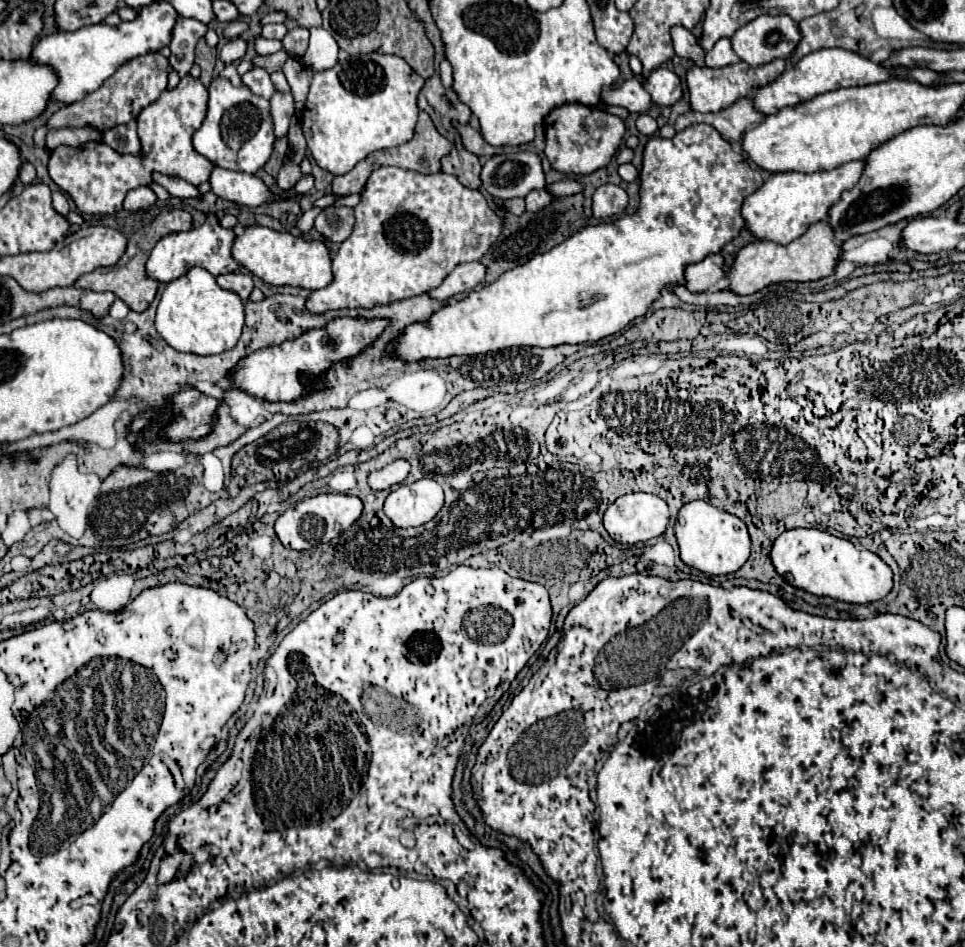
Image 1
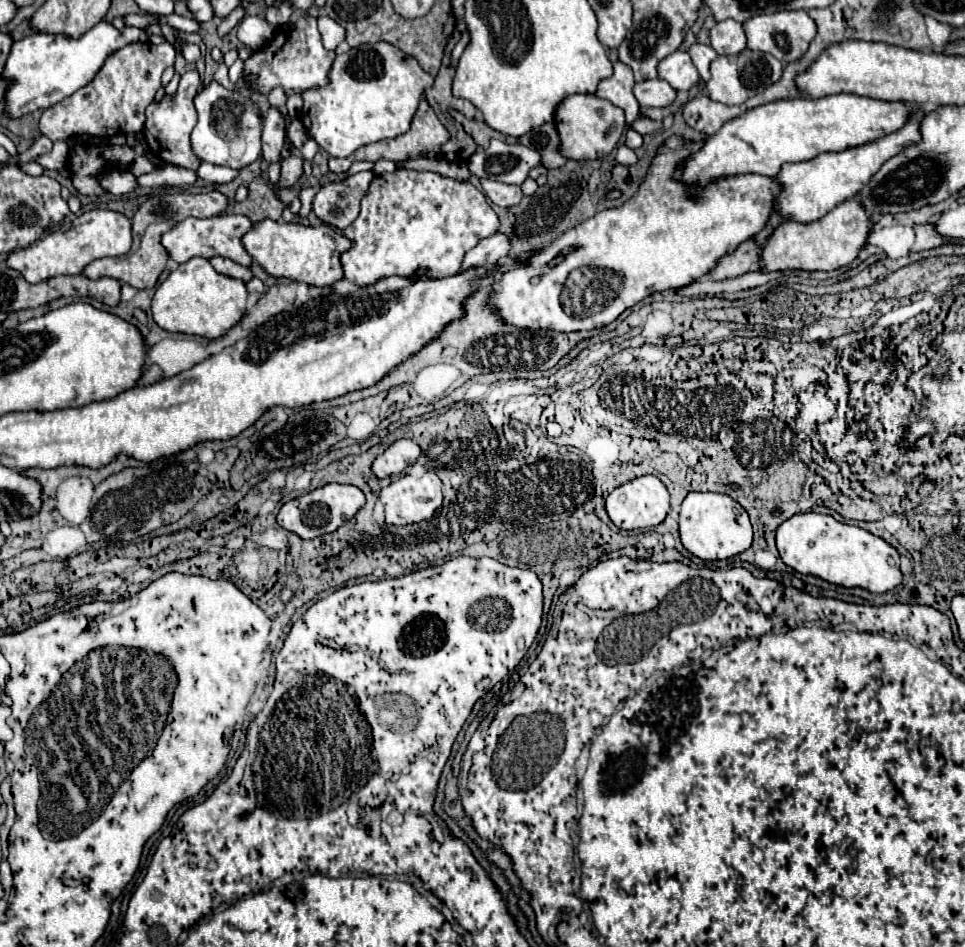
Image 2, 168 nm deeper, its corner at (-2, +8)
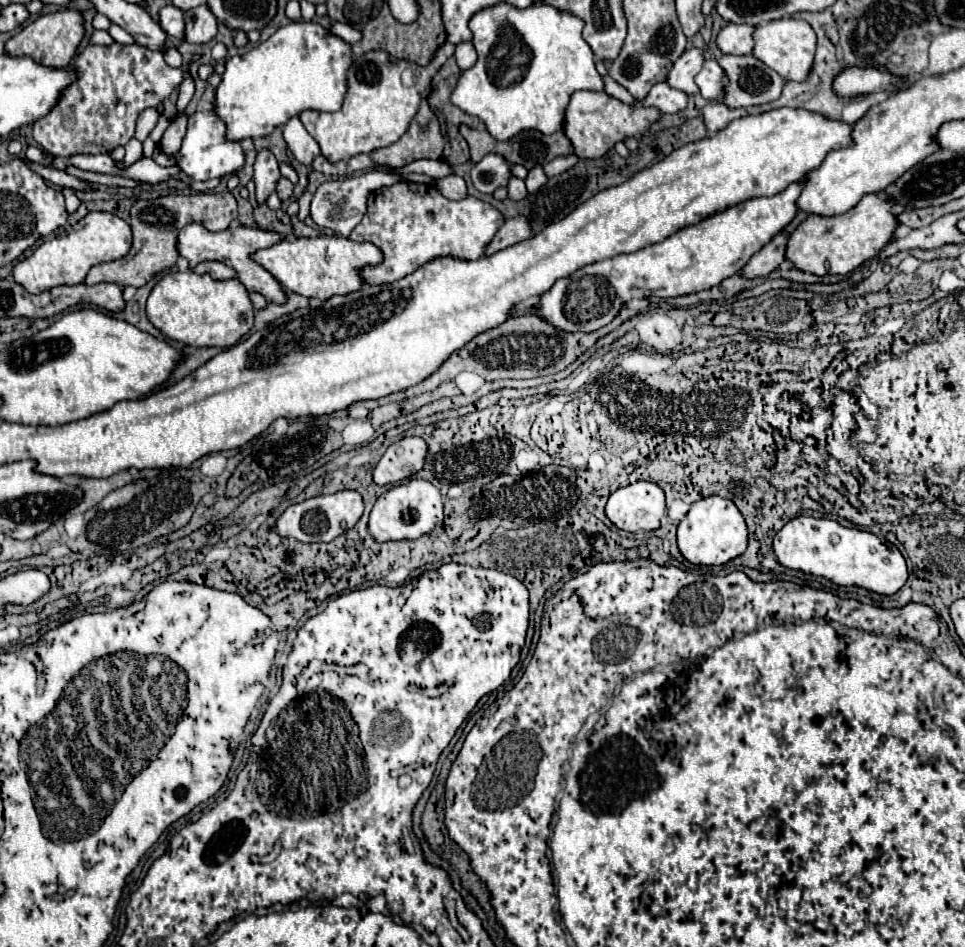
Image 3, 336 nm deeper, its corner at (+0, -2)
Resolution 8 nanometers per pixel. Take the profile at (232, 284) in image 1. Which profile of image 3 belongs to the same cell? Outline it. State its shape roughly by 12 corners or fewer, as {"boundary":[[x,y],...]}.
{"boundary":[[201,262],[193,272],[215,280],[233,280],[237,272],[221,262]]}

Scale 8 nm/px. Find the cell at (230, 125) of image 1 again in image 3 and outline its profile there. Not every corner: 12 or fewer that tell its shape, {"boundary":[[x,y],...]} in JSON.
{"boundary":[[215,110],[189,118],[175,160],[191,178],[237,174],[241,142]]}

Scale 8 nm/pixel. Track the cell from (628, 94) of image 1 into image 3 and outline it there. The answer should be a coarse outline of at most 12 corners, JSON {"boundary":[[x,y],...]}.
{"boundary":[[659,82],[639,104],[661,114],[687,106],[687,94]]}

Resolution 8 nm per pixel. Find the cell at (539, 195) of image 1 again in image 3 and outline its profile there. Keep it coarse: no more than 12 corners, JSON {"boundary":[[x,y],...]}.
{"boundary":[[519,178],[509,182],[509,200],[527,196],[525,182]]}

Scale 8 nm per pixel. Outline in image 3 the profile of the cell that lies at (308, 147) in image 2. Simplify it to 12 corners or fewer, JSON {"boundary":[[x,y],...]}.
{"boundary":[[295,116],[283,126],[291,154],[305,166],[321,154]]}

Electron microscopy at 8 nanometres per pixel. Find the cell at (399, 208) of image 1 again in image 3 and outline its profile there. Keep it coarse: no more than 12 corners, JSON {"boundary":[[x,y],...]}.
{"boundary":[[397,182],[369,196],[349,238],[401,280],[435,258],[481,258],[505,218],[475,196]]}

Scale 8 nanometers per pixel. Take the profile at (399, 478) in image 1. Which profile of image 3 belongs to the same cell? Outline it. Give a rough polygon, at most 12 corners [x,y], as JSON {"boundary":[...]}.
{"boundary":[[423,438],[391,444],[373,468],[373,482],[387,486],[423,468]]}

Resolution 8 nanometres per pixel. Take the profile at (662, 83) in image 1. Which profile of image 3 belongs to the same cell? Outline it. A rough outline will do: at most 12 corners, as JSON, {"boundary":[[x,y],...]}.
{"boundary":[[685,50],[673,64],[667,84],[685,94],[697,94],[695,74],[703,52]]}

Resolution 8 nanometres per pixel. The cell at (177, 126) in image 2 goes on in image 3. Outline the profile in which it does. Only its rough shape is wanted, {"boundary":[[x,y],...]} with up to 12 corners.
{"boundary":[[175,116],[161,138],[161,150],[175,156],[187,132],[187,116]]}

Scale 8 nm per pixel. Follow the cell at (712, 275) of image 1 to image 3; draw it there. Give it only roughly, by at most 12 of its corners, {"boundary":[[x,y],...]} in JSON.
{"boundary":[[785,234],[765,244],[739,274],[755,278],[771,274],[785,260]]}

